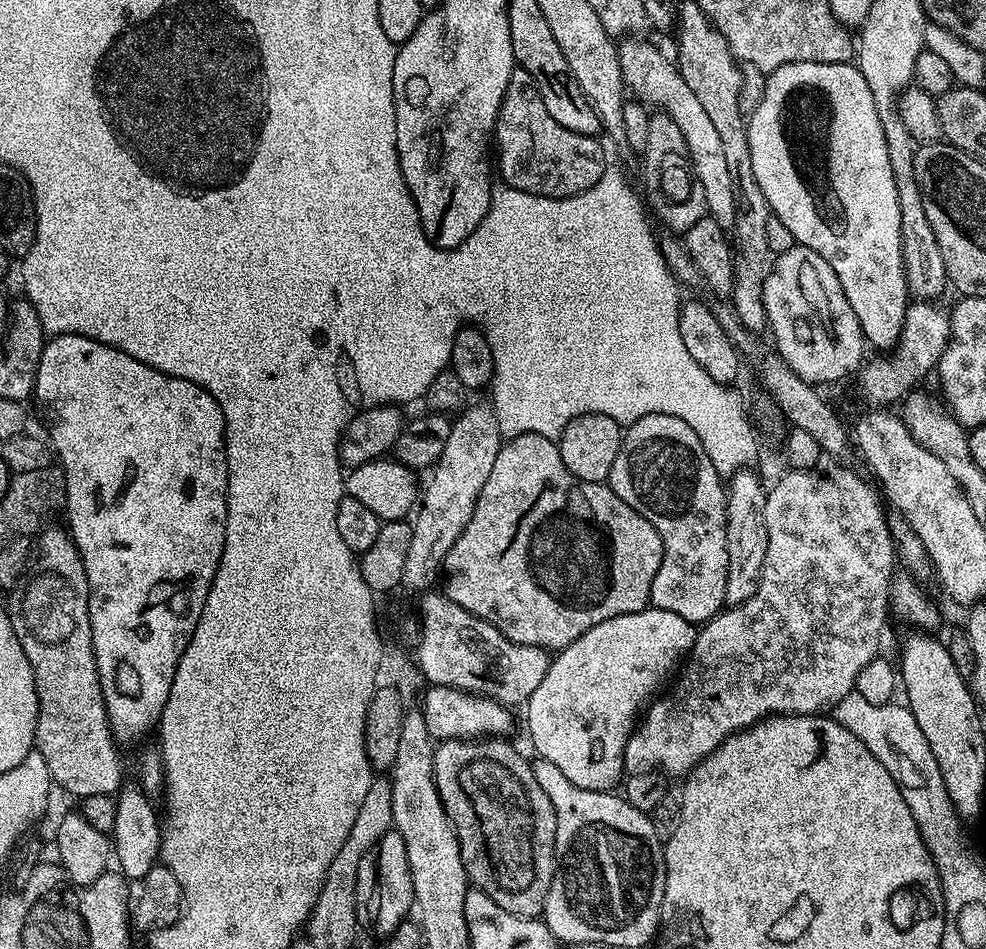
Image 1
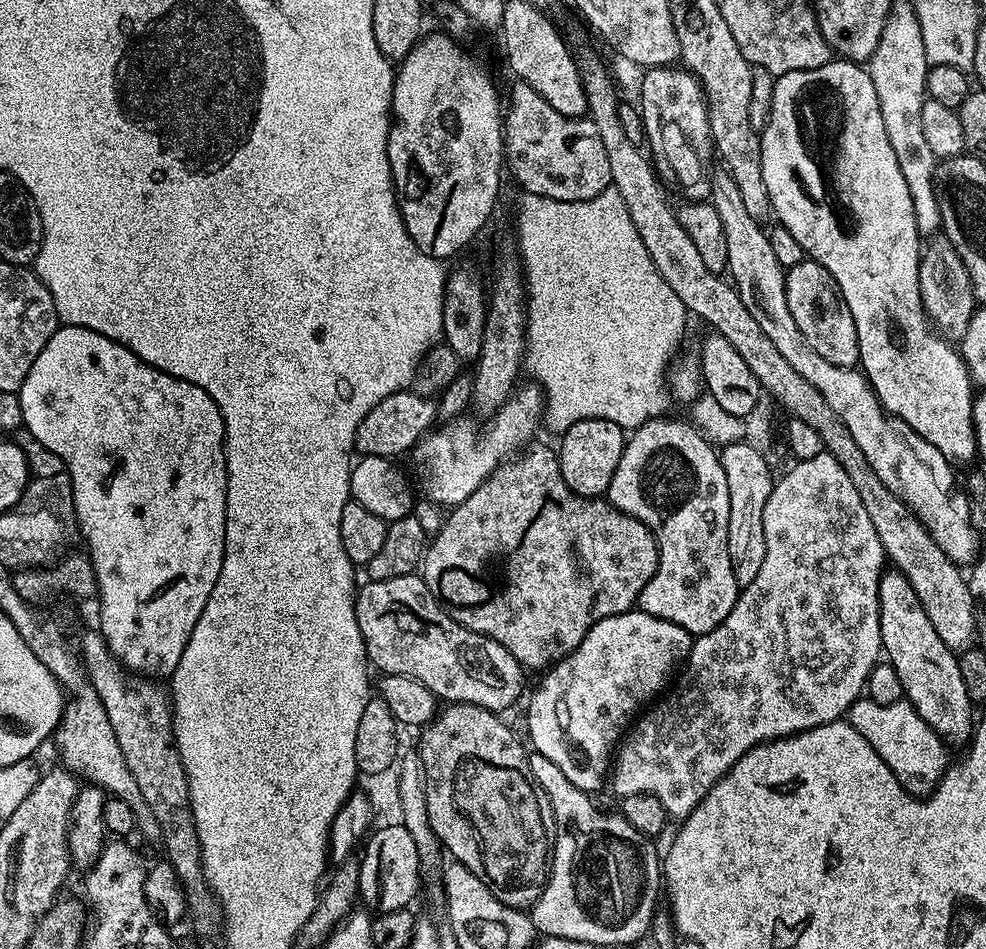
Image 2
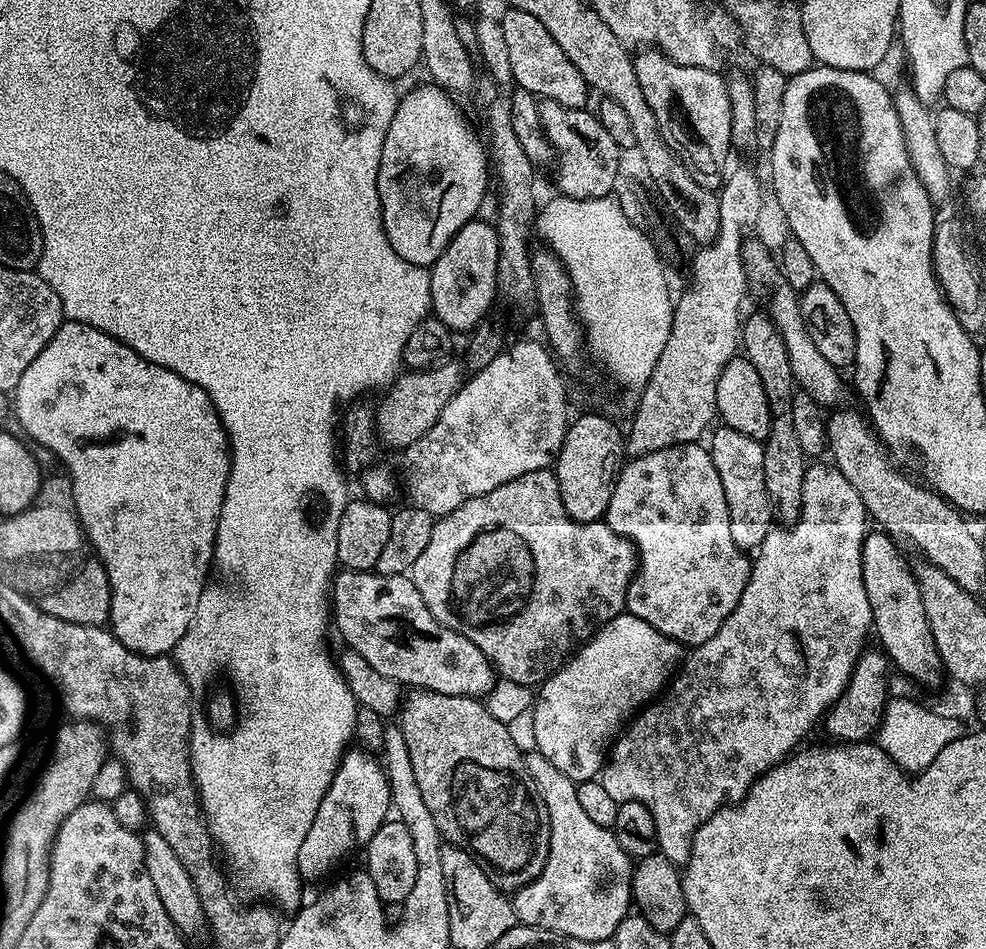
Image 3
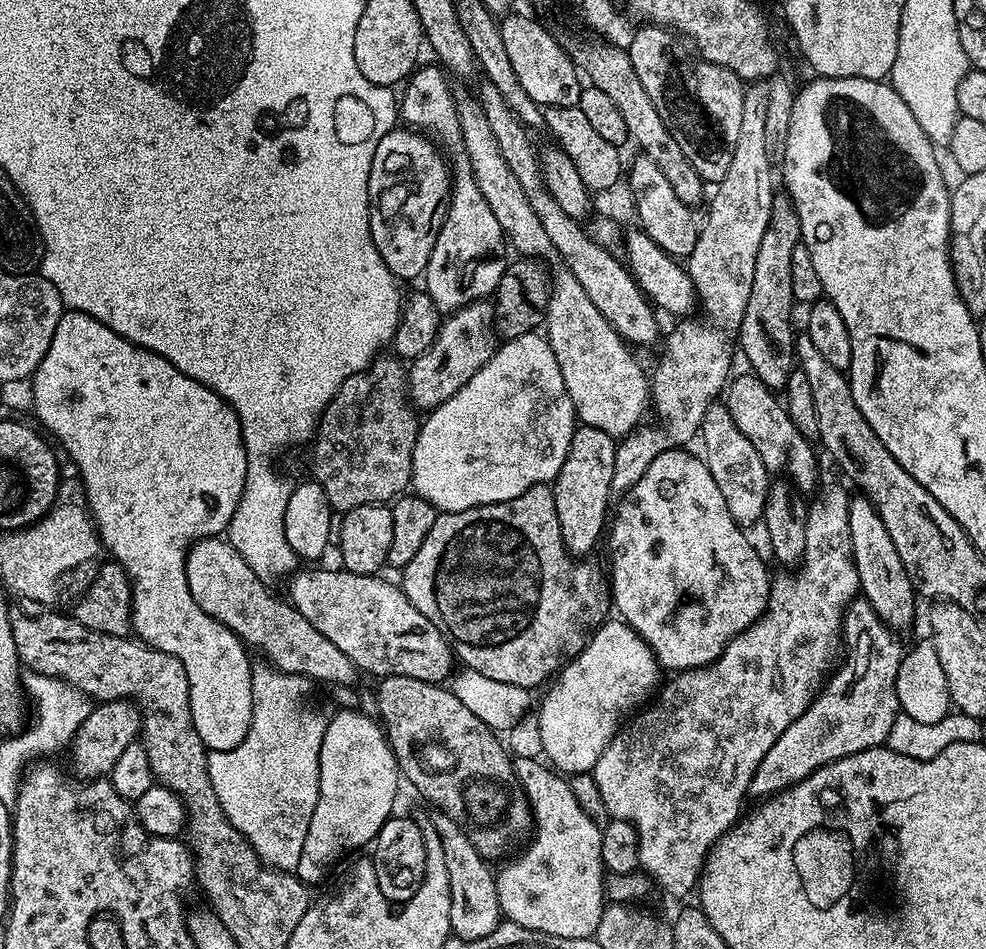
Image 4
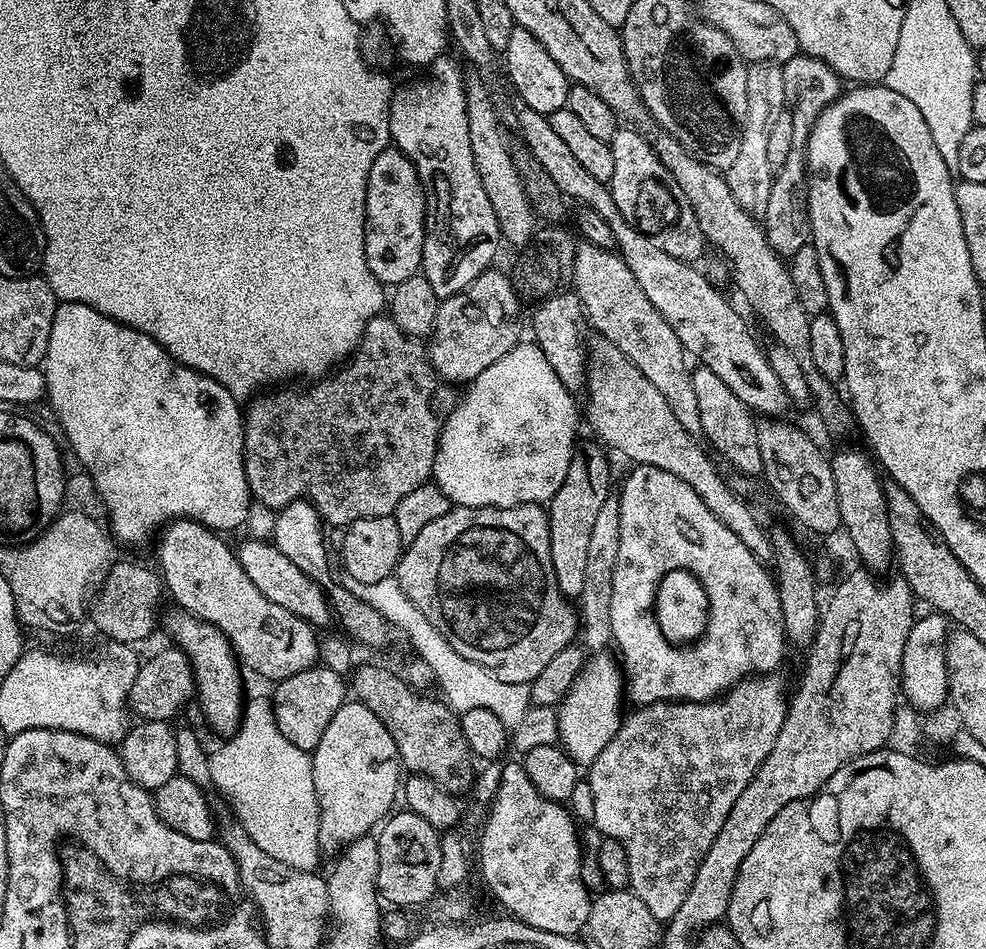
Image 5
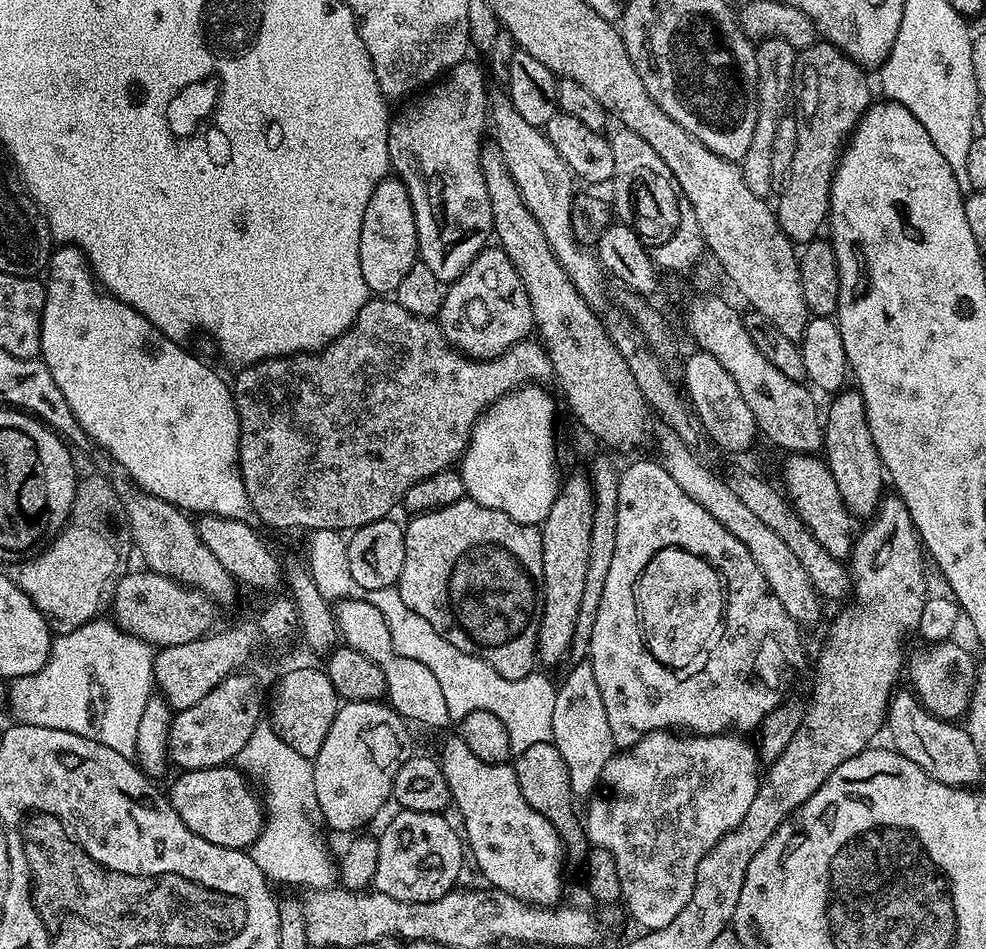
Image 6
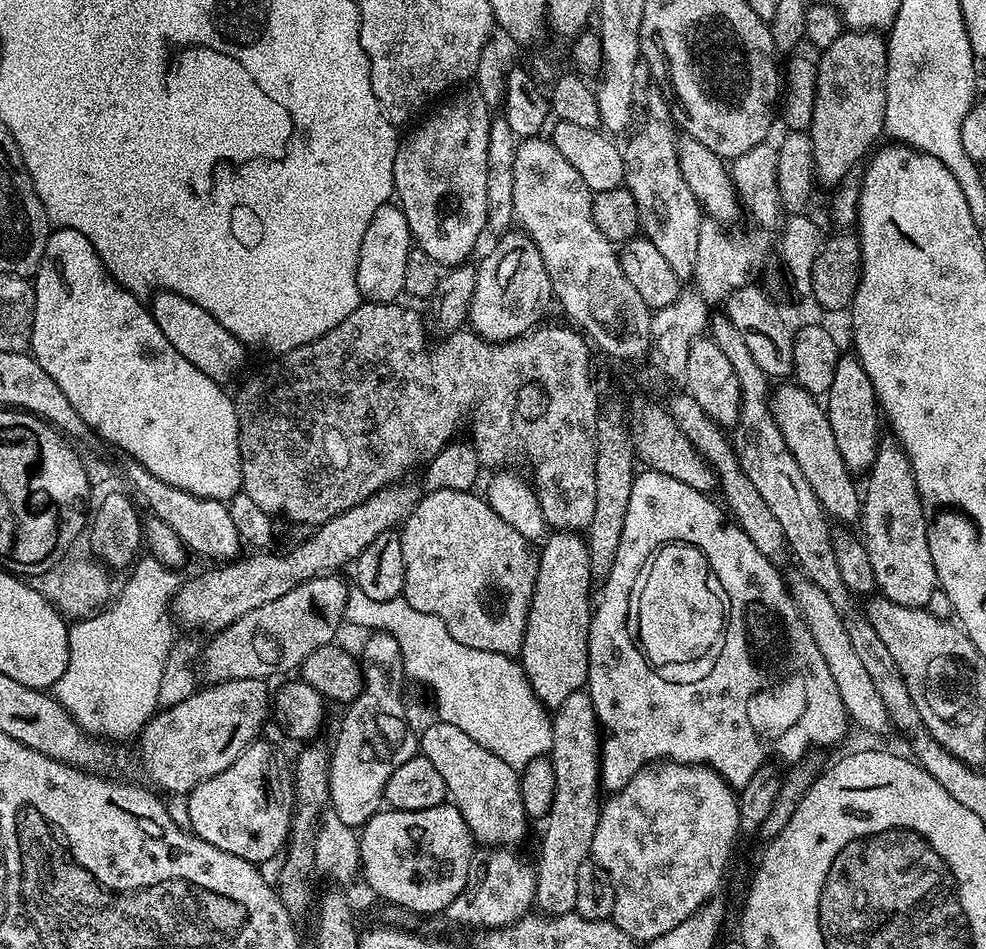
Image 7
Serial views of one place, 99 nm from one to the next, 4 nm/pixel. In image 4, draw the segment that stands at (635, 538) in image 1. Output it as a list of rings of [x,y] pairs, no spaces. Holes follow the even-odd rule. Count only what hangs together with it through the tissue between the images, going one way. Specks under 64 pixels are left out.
[[[540,484],[509,501],[478,505],[460,513],[440,512],[430,534],[426,534],[426,542],[422,542],[418,554],[414,554],[414,558],[410,558],[408,565],[402,569],[402,587],[406,598],[410,598],[415,608],[422,610],[422,614],[426,614],[430,622],[434,622],[447,633],[454,645],[455,659],[459,663],[461,660],[465,669],[486,674],[486,678],[494,678],[494,682],[506,682],[510,686],[535,690],[543,680],[551,681],[564,665],[574,659],[588,645],[592,633],[609,619],[610,588],[606,583],[605,573],[603,576],[594,565],[587,564],[588,562],[587,559],[570,554],[564,547],[564,539],[560,537],[558,526],[558,510],[554,510],[552,489],[548,484]]]

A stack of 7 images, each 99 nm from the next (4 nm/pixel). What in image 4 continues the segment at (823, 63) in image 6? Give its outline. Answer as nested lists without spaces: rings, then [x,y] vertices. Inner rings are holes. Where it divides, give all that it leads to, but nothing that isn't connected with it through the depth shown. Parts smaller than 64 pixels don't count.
[[[780,190],[772,197],[772,209],[770,210],[770,222],[766,226],[766,234],[762,234],[762,242],[758,242],[758,258],[754,262],[754,282],[750,286],[750,298],[746,298],[746,314],[742,314],[742,322],[738,329],[738,337],[740,336],[740,344],[738,340],[738,348],[744,351],[744,356],[748,359],[751,375],[757,376],[769,390],[783,389],[784,383],[788,380],[788,373],[793,371],[796,364],[796,336],[792,332],[792,308],[794,309],[794,301],[792,299],[792,287],[790,286],[790,257],[794,254],[794,250],[801,247],[800,239],[800,223],[798,222],[798,214],[796,209],[792,207],[792,200],[788,197],[787,191]]]

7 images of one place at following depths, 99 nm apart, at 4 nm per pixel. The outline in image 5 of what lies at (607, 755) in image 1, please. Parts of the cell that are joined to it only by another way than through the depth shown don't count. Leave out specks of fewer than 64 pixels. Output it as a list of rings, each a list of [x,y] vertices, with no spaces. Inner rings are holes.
[[[591,655],[558,705],[554,732],[559,746],[577,766],[591,766],[622,723],[620,703],[626,700],[626,681],[617,657],[608,655]]]

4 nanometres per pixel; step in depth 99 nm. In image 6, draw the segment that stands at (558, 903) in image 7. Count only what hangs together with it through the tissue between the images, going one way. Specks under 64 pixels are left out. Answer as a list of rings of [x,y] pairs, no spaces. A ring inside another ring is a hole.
[[[585,658],[571,665],[572,670],[563,682],[557,685],[553,721],[551,722],[551,742],[558,748],[562,760],[568,767],[570,786],[575,797],[589,797],[601,783],[604,768],[617,751],[610,729],[606,706],[599,693],[594,677],[594,666]]]

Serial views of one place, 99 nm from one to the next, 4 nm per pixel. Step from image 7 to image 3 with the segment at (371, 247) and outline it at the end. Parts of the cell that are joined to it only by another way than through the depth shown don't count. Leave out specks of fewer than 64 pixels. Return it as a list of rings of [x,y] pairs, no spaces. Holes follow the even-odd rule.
[[[425,82],[421,88],[399,97],[396,113],[386,130],[386,142],[382,142],[382,158],[378,166],[378,198],[382,210],[382,222],[394,254],[419,268],[428,268],[440,257],[442,250],[466,226],[477,219],[490,180],[490,156],[486,144],[476,137],[466,117],[460,113],[461,105],[439,85]]]

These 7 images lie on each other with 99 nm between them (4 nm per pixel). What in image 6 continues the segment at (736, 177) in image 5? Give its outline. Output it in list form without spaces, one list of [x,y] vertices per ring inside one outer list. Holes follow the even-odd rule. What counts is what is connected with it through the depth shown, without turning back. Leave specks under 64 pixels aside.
[[[783,38],[775,40],[761,40],[756,44],[756,57],[758,58],[758,82],[756,83],[756,101],[758,102],[758,122],[754,126],[754,138],[750,138],[750,150],[746,150],[743,160],[739,161],[740,173],[744,175],[746,186],[754,190],[754,194],[762,197],[769,195],[774,177],[770,166],[770,154],[774,146],[774,134],[778,130],[778,122],[781,116],[785,115],[788,104],[788,91],[793,91],[794,77],[796,74],[797,49],[790,46],[790,42]]]

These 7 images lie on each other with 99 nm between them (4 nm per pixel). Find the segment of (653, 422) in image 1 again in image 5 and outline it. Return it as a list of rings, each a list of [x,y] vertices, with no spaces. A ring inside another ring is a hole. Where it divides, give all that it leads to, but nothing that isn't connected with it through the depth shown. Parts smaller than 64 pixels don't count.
[[[641,464],[639,466],[633,467],[631,469],[633,472],[629,474],[628,477],[624,480],[624,485],[618,489],[618,495],[620,497],[620,525],[622,526],[622,534],[618,538],[618,562],[614,566],[614,590],[610,594],[610,630],[612,631],[612,644],[614,645],[615,651],[618,653],[619,663],[622,665],[622,671],[624,673],[624,678],[626,681],[626,696],[629,701],[633,700],[636,706],[643,706],[646,704],[663,704],[665,702],[675,702],[677,700],[693,700],[694,702],[698,702],[699,704],[703,704],[709,700],[717,699],[721,694],[728,691],[729,688],[732,688],[735,684],[739,684],[741,680],[751,677],[753,674],[772,674],[777,671],[776,667],[779,666],[780,663],[784,660],[784,648],[786,649],[786,637],[784,635],[784,619],[782,618],[782,606],[780,605],[780,599],[778,598],[778,590],[776,589],[776,582],[771,571],[768,572],[765,565],[758,559],[754,558],[754,554],[750,554],[750,550],[746,550],[746,542],[742,542],[742,538],[738,538],[738,534],[734,534],[734,530],[730,530],[726,525],[723,524],[721,520],[718,518],[714,518],[714,514],[710,509],[706,506],[706,502],[702,502],[702,498],[698,498],[698,494],[694,494],[694,490],[690,487],[686,482],[682,482],[682,478],[678,478],[674,474],[670,474],[666,470],[658,470],[654,466],[650,466],[649,464]],[[672,564],[678,564],[680,568],[682,568],[682,572],[686,574],[686,576],[690,576],[694,582],[700,582],[700,584],[684,584],[684,590],[682,590],[682,608],[680,608],[680,596],[678,596],[678,586],[670,586],[666,580],[630,580],[628,578],[628,572],[630,572],[630,566],[672,566]],[[630,586],[654,586],[654,594],[652,594],[652,598],[658,598],[658,612],[660,612],[660,620],[656,620],[656,616],[650,612],[650,616],[654,618],[654,622],[658,624],[658,630],[660,630],[660,624],[664,624],[664,634],[662,634],[662,638],[664,638],[664,642],[658,642],[658,644],[662,644],[662,646],[658,646],[658,648],[640,648],[640,650],[632,650],[634,654],[630,656],[630,652],[626,652],[628,648],[626,648],[626,644],[630,646],[630,648],[634,648],[634,640],[630,640],[630,636],[632,636],[632,632],[630,630],[626,630],[624,628],[624,616],[626,616],[626,608],[622,606],[626,600],[622,600],[622,598],[626,598],[626,594],[630,594]]]

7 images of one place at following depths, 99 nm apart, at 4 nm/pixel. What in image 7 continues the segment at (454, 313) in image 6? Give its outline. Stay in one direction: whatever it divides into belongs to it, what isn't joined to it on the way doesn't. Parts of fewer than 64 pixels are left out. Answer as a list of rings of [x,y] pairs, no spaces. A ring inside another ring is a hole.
[[[509,230],[495,241],[496,245],[475,265],[476,281],[474,294],[470,298],[467,323],[471,331],[482,340],[503,342],[524,336],[541,323],[548,303],[553,303],[552,283],[550,274],[546,274],[546,262],[542,262],[542,254],[538,254],[538,246],[523,231]]]

